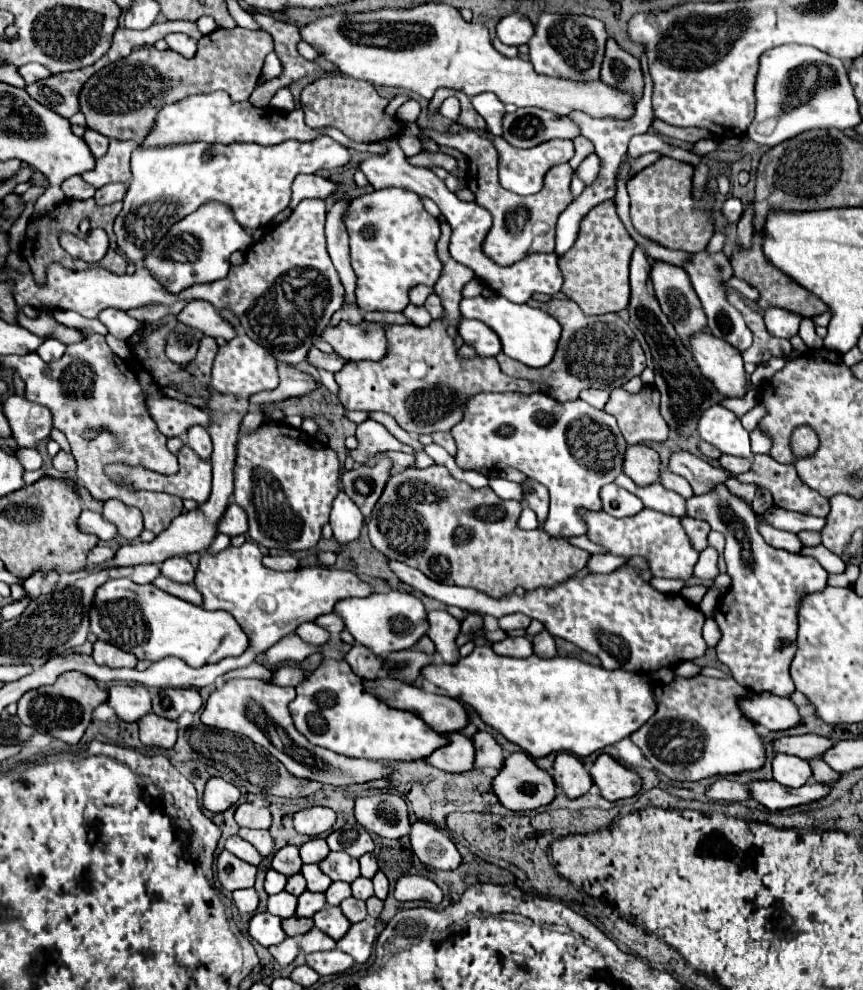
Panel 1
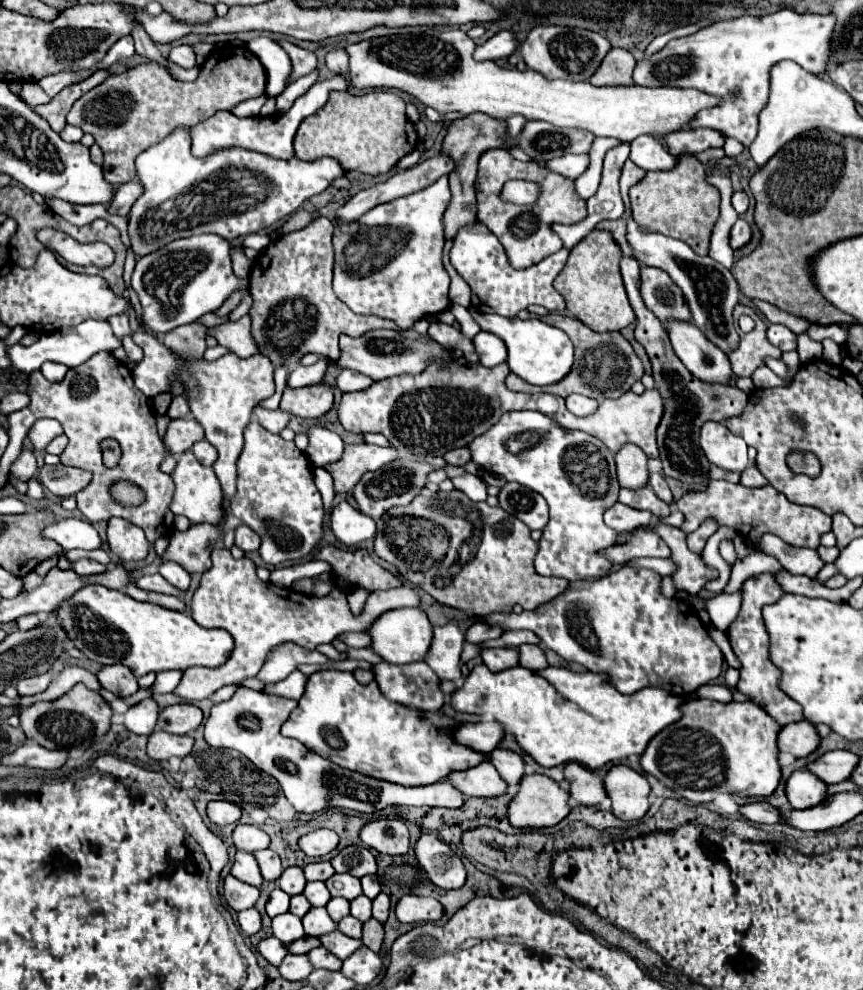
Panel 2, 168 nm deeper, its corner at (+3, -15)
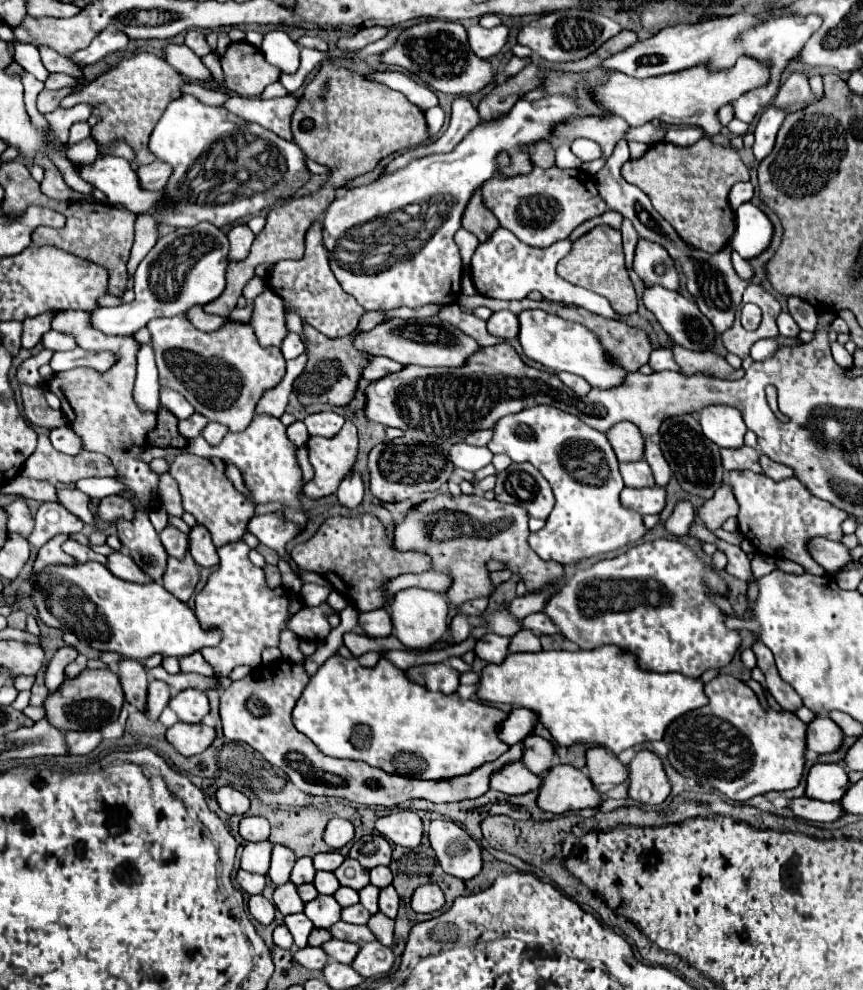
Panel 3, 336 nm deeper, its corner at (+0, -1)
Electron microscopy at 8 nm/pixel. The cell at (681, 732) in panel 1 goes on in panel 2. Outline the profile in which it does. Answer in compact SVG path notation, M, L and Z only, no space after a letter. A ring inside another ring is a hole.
M690 699L680 705L680 713L682 717L654 735L654 739L650 739L644 753L640 755L640 765L646 773L654 775L676 795L692 803L712 801L712 797L722 791L740 797L768 797L778 787L780 765L776 761L776 735L780 725L774 723L774 719L762 707L752 701L720 703L710 699Z

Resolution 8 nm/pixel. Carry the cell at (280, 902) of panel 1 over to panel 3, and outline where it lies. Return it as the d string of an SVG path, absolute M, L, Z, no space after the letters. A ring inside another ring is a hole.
M297 913L297 915L289 915L285 917L285 925L291 929L291 935L295 939L295 945L299 949L307 947L307 937L313 929L313 923L309 921L309 917L305 913Z

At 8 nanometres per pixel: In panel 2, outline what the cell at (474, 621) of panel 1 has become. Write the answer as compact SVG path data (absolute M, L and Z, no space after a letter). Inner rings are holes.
M474 623L468 631L466 631L466 641L468 643L482 643L482 641L488 641L488 639L496 639L498 635L502 635L502 629L494 629L490 625L484 625L484 623Z

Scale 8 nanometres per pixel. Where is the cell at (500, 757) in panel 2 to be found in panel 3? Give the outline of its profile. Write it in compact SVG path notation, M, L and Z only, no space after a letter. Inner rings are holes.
M531 735L525 739L525 757L523 763L533 769L537 775L545 775L553 767L555 757L555 745L551 741L545 741L539 735Z

